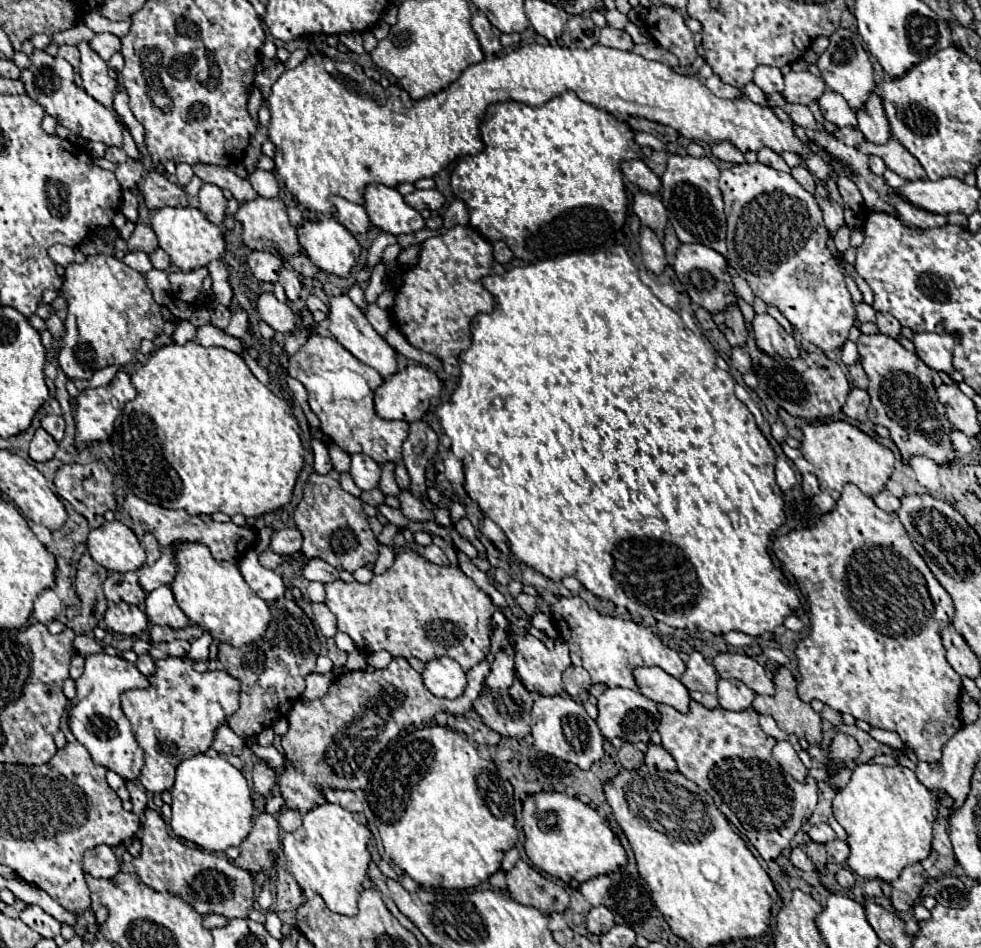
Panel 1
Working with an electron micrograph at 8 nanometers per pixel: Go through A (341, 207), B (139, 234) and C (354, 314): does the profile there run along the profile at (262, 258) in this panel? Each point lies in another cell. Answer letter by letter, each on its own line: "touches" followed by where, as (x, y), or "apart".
A: apart
B: apart
C: apart

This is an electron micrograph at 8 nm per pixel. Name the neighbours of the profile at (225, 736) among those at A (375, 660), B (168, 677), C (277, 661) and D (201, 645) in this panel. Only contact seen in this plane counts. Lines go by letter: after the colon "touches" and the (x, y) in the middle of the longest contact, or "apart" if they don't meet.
A: apart
B: touches (213, 734)
C: touches (234, 731)
D: apart

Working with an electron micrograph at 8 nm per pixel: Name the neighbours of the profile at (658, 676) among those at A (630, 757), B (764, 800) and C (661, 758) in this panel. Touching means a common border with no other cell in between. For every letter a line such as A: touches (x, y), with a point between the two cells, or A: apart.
A: apart
B: touches (675, 708)
C: apart

